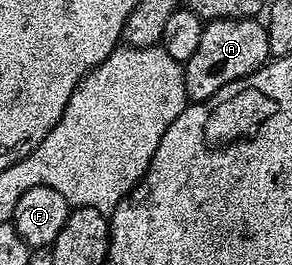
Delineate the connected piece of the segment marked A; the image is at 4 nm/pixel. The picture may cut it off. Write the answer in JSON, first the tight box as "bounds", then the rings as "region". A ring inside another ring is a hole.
{"bounds":[184,18,268,103],"region":[[[259,18],[251,19],[213,19],[204,23],[202,38],[194,57],[184,64],[184,80],[189,100],[201,103],[203,99],[214,97],[222,85],[253,75],[268,62],[268,38],[264,23]]]}

